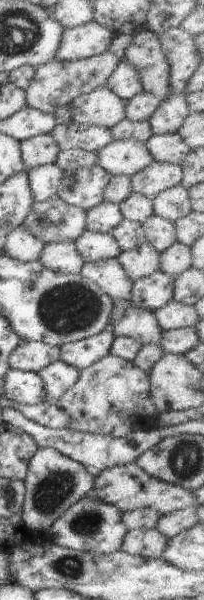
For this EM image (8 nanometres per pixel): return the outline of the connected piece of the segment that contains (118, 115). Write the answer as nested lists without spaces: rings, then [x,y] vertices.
[[[105,86],[78,96],[59,110],[59,116],[63,114],[73,122],[101,124],[103,128],[111,129],[126,118],[125,108],[126,101]]]

